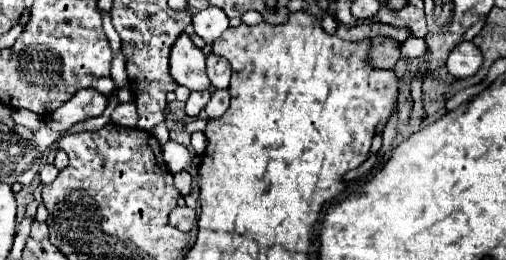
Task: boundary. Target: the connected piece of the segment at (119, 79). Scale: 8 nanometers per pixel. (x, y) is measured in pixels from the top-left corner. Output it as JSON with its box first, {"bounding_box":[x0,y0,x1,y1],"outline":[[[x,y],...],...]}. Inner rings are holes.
{"bounding_box":[111,52,129,88],"outline":[[[119,52],[119,54],[113,58],[113,62],[111,62],[111,78],[115,80],[117,88],[127,86],[127,82],[129,82],[129,80],[127,80],[125,62],[127,62],[127,58],[123,58],[123,52]]]}

